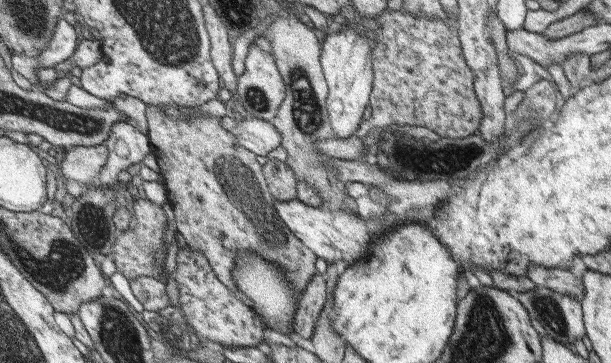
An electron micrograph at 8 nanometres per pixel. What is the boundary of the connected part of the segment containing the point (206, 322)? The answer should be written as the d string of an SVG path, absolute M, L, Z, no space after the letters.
M194 247L180 249L176 258L176 270L172 273L179 292L179 305L185 320L191 325L197 336L209 337L222 346L255 347L264 342L264 334L269 326L251 304L241 295L233 292L223 283L212 269L208 257Z

